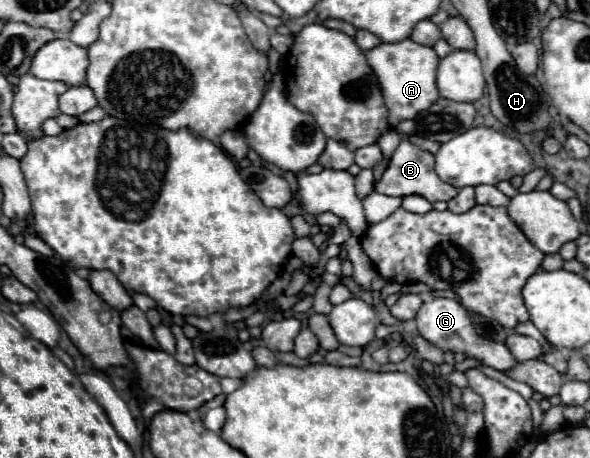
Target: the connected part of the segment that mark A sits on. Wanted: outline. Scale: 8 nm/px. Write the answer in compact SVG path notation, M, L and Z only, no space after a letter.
M406 38L394 44L380 44L368 50L366 58L380 82L386 106L390 110L390 118L388 118L390 126L396 126L402 120L414 118L418 112L428 110L428 106L432 106L432 102L440 98L436 88L436 68L440 58L430 46L422 46Z

